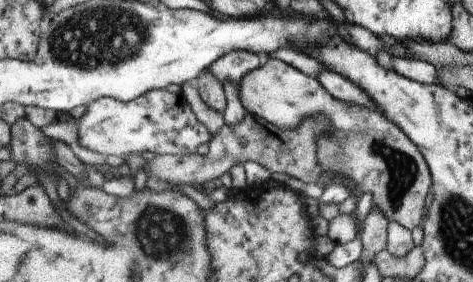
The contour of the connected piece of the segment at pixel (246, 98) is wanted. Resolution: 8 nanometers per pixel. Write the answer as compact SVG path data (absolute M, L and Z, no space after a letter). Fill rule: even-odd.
M268 57L268 61L260 69L246 75L238 87L240 99L248 113L260 115L286 131L296 131L304 119L312 119L318 113L328 115L332 129L326 137L320 137L318 149L322 167L348 177L352 183L356 183L358 191L370 191L372 205L380 207L388 223L396 221L408 231L422 223L424 197L432 185L428 165L416 143L382 113L336 99L326 87L322 87L318 79L276 57Z

